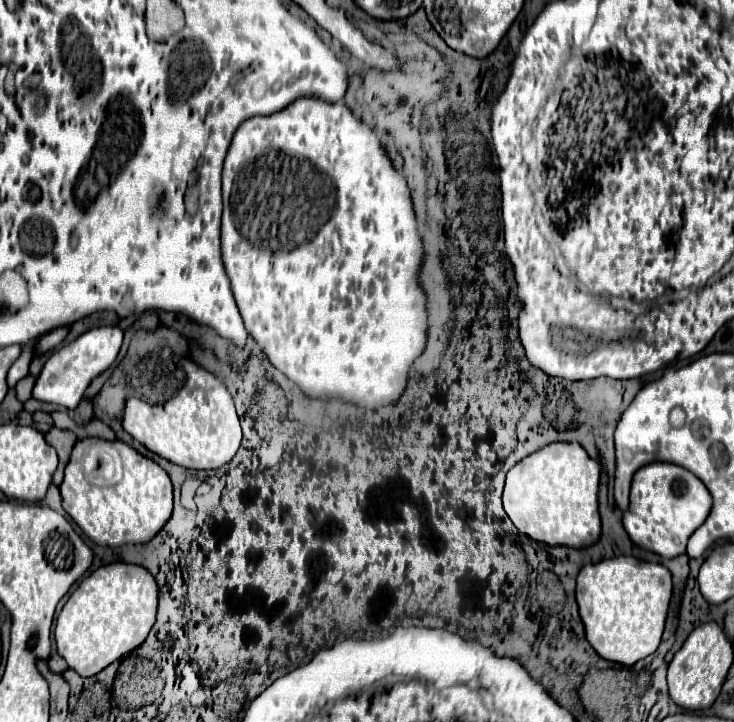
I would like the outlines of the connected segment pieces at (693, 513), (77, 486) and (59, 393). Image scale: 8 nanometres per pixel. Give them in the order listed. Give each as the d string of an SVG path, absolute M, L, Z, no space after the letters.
M651 462L639 468L631 482L631 504L623 514L623 526L631 540L665 558L685 554L689 536L707 520L713 498L707 486L687 468L669 462Z
M81 440L77 442L71 460L65 468L65 480L61 484L63 510L73 522L99 546L123 546L123 544L145 544L149 542L171 518L173 510L173 488L167 472L151 458L141 456L125 442L115 440L113 448L121 454L123 478L115 486L93 486L83 476L81 468Z
M101 326L101 328L87 330L77 340L69 342L61 350L57 350L45 362L45 366L37 378L37 384L33 388L33 398L41 400L41 402L53 402L53 404L59 404L65 408L77 408L77 404L83 398L91 380L97 378L101 372L105 372L115 362L121 344L123 344L123 332L119 326Z

